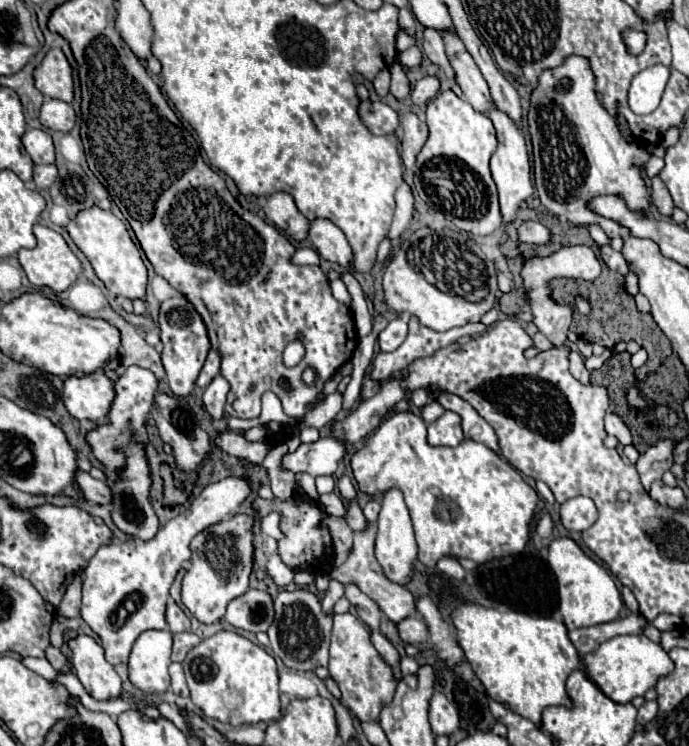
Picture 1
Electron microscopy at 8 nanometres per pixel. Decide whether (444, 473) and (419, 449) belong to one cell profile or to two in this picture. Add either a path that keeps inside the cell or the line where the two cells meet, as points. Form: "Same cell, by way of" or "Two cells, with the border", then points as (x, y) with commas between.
Same cell, by way of (441, 468)

